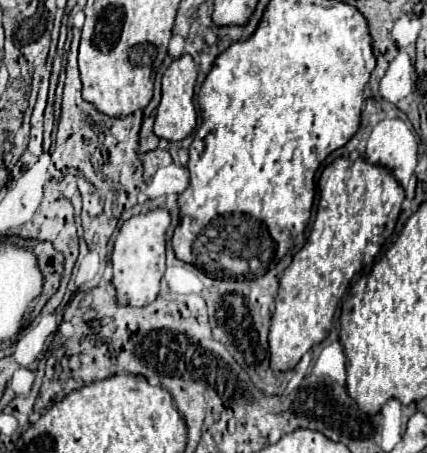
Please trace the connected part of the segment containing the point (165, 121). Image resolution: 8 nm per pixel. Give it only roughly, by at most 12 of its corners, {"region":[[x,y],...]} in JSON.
{"region":[[188,53],[162,77],[154,133],[182,141],[194,131],[198,67]]}

